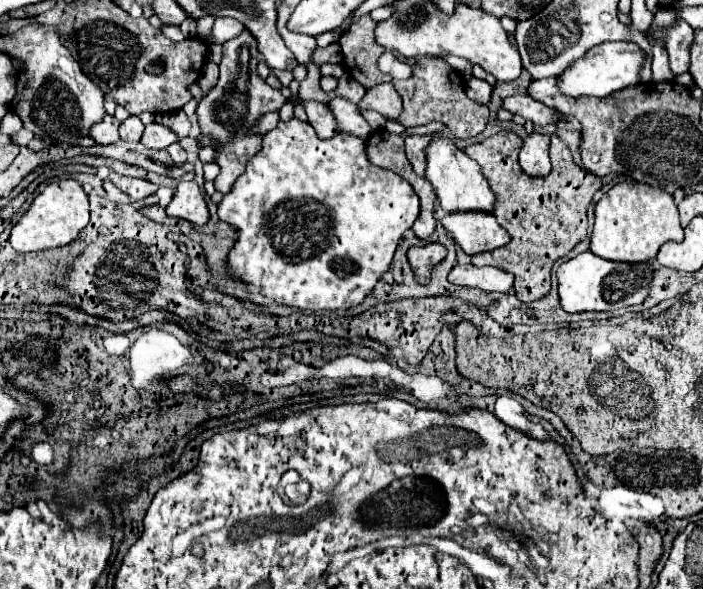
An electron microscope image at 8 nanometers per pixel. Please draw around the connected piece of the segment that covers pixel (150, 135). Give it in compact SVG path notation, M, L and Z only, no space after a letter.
M158 122L148 124L144 128L144 134L142 134L142 144L146 148L158 148L158 150L160 148L168 148L176 140L178 140L178 136L170 128L166 128L166 126L158 124Z

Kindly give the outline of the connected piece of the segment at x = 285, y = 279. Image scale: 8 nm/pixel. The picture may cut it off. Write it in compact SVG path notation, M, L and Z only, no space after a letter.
M292 118L288 122L278 122L278 126L264 136L262 150L248 162L246 172L236 180L232 190L228 194L224 194L222 202L218 204L220 220L236 226L236 230L240 232L236 244L234 244L234 250L228 254L230 272L236 278L244 280L252 294L264 294L264 298L268 298L268 300L252 300L252 302L268 306L274 300L274 302L290 304L290 306L304 308L304 310L340 310L340 308L350 308L350 306L360 304L364 300L364 296L370 294L370 290L374 288L378 278L388 270L402 234L412 228L418 214L420 214L420 198L416 196L412 186L396 172L370 164L366 160L362 138L348 136L348 134L336 134L334 138L320 140L316 136L316 130L308 122L300 122L296 118Z

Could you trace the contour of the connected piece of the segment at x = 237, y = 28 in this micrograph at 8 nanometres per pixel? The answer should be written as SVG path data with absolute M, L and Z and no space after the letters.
M216 18L212 28L212 40L216 44L224 44L226 40L242 34L242 28L242 22L238 22L236 18Z

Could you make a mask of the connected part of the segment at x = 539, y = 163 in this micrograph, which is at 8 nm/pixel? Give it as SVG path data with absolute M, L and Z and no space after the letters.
M530 136L520 150L520 166L530 176L546 176L550 172L550 158L548 158L550 138L548 136Z

